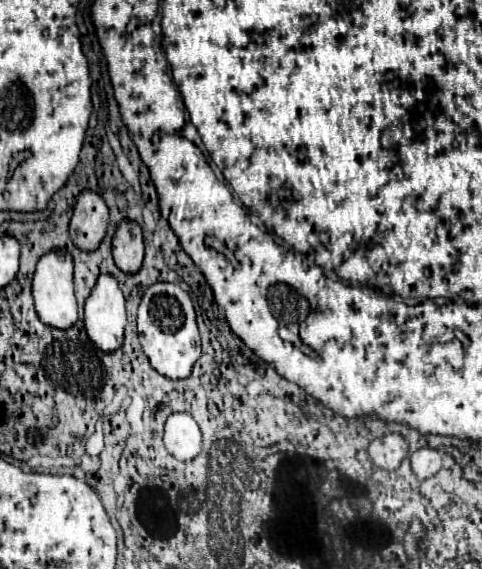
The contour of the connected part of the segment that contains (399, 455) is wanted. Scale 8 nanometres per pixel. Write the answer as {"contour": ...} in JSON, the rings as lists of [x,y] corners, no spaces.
{"contour":[[[385,434],[369,444],[369,458],[377,468],[395,470],[407,456],[407,442],[399,434]]]}

